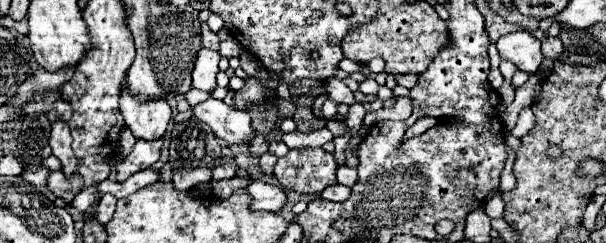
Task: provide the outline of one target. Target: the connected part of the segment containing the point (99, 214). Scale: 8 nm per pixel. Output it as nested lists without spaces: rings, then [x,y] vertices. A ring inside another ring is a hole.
[[[105,194],[105,196],[97,202],[97,206],[95,206],[95,212],[93,212],[95,220],[101,222],[101,224],[107,224],[107,222],[111,220],[113,212],[115,212],[115,202],[117,202],[117,198]]]

